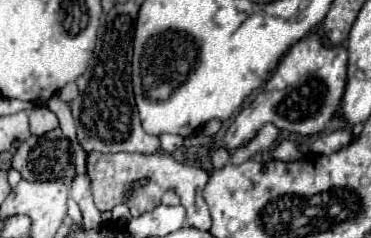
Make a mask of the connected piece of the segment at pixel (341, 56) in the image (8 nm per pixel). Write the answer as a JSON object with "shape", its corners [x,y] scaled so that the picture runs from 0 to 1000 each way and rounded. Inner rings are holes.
{"shape":[[[854,151],[806,168],[768,252],[747,277],[736,319],[714,345],[693,412],[655,454],[617,521],[606,563],[574,605],[574,630],[633,630],[671,597],[714,521],[741,521],[752,546],[844,571],[914,471],[935,353],[935,210],[925,193],[881,202]]]}

